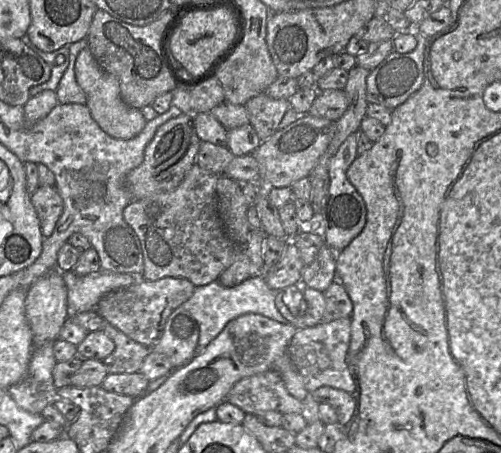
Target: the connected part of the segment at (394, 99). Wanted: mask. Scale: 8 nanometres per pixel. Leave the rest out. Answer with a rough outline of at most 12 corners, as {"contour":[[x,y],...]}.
{"contour":[[427,38],[367,78],[368,103],[393,110],[424,82]]}

